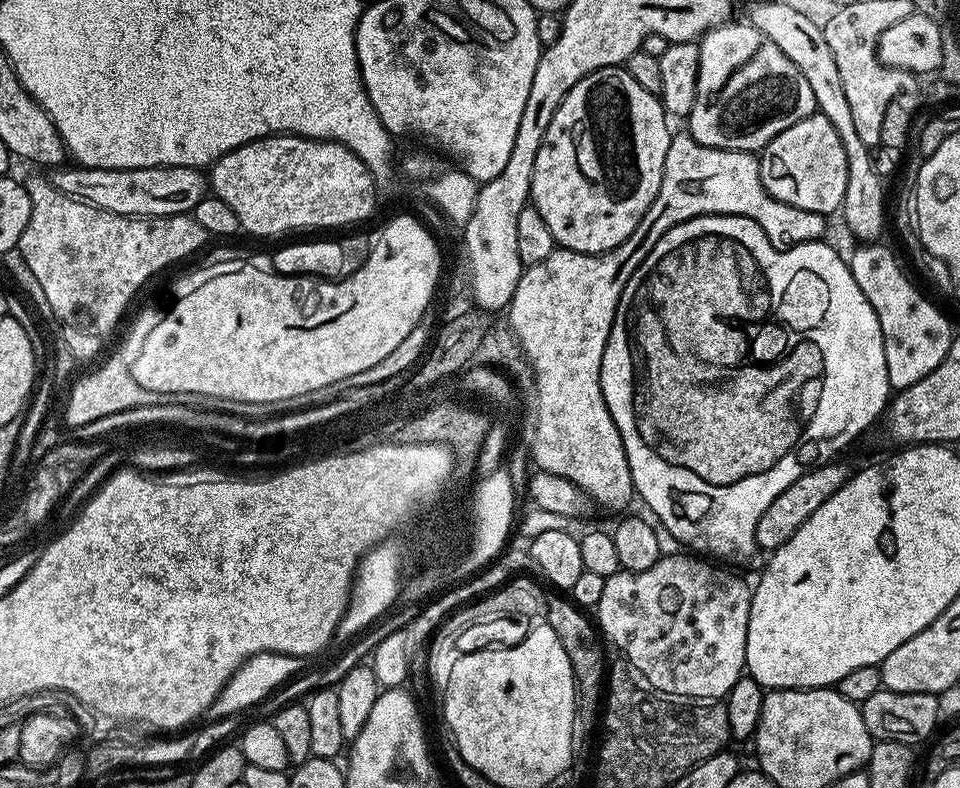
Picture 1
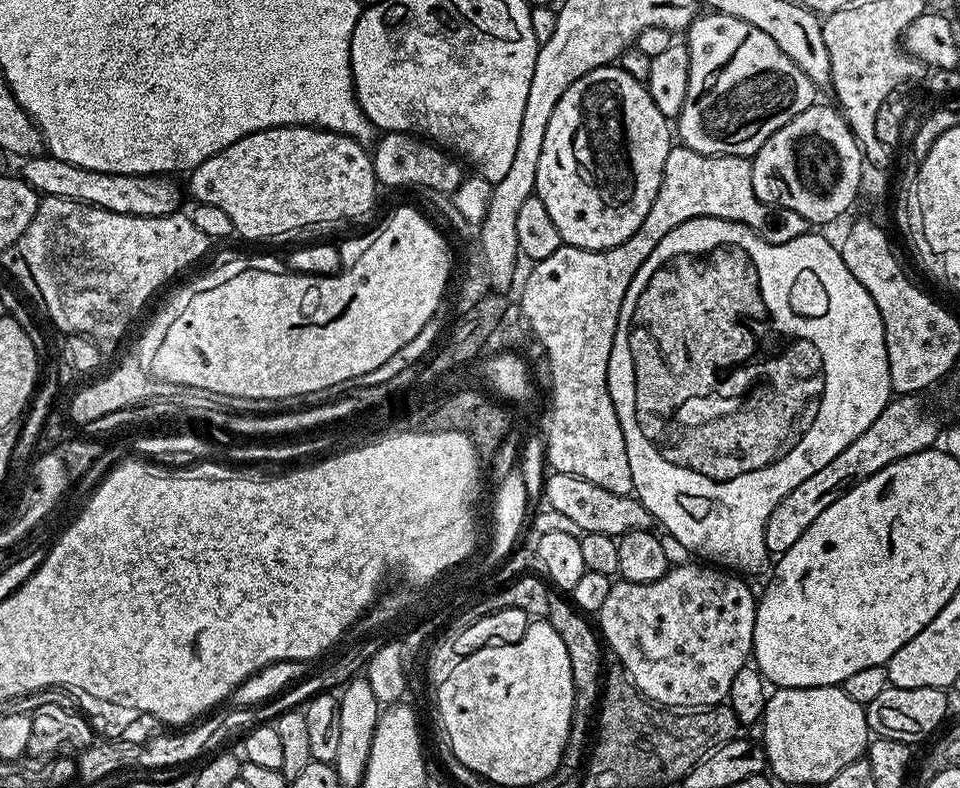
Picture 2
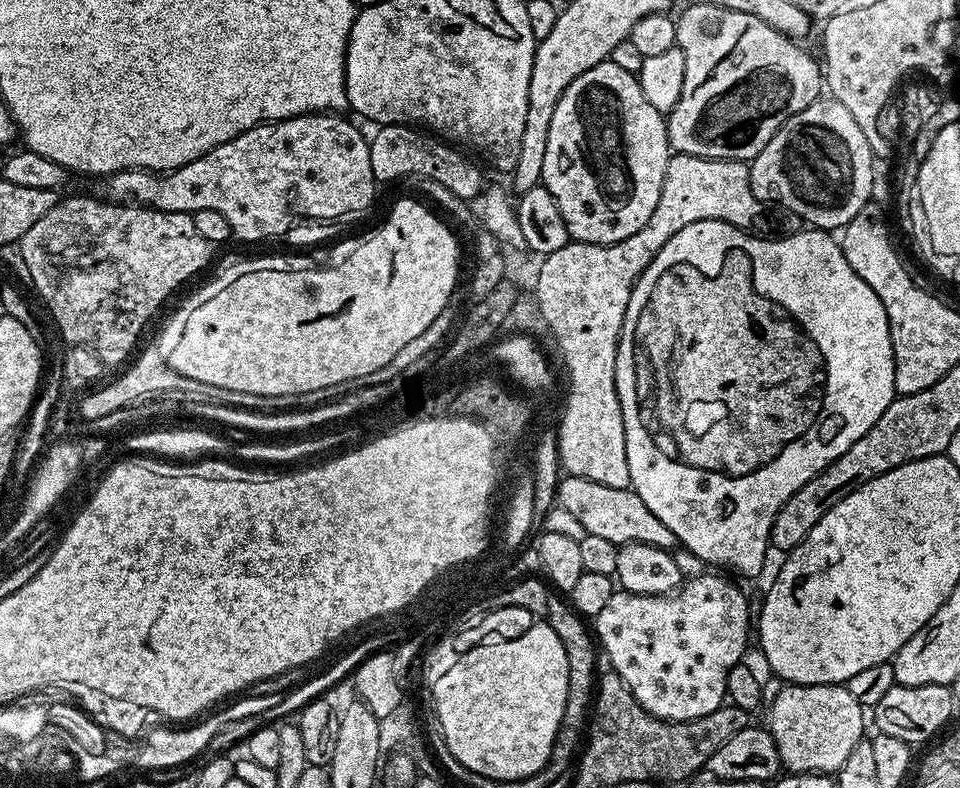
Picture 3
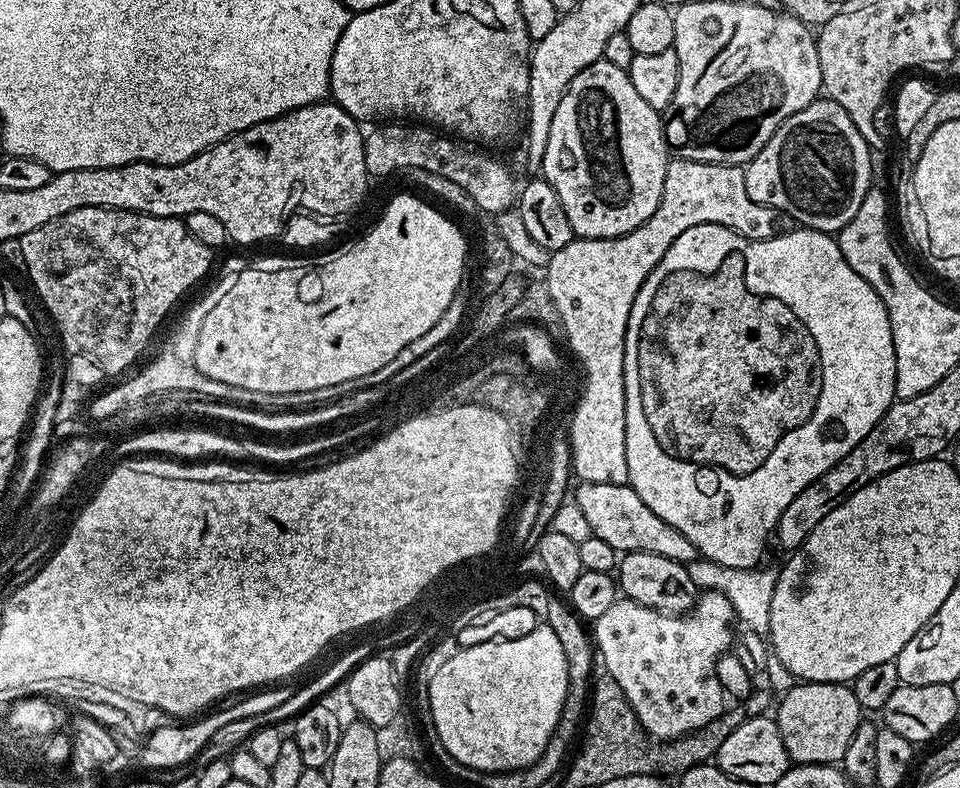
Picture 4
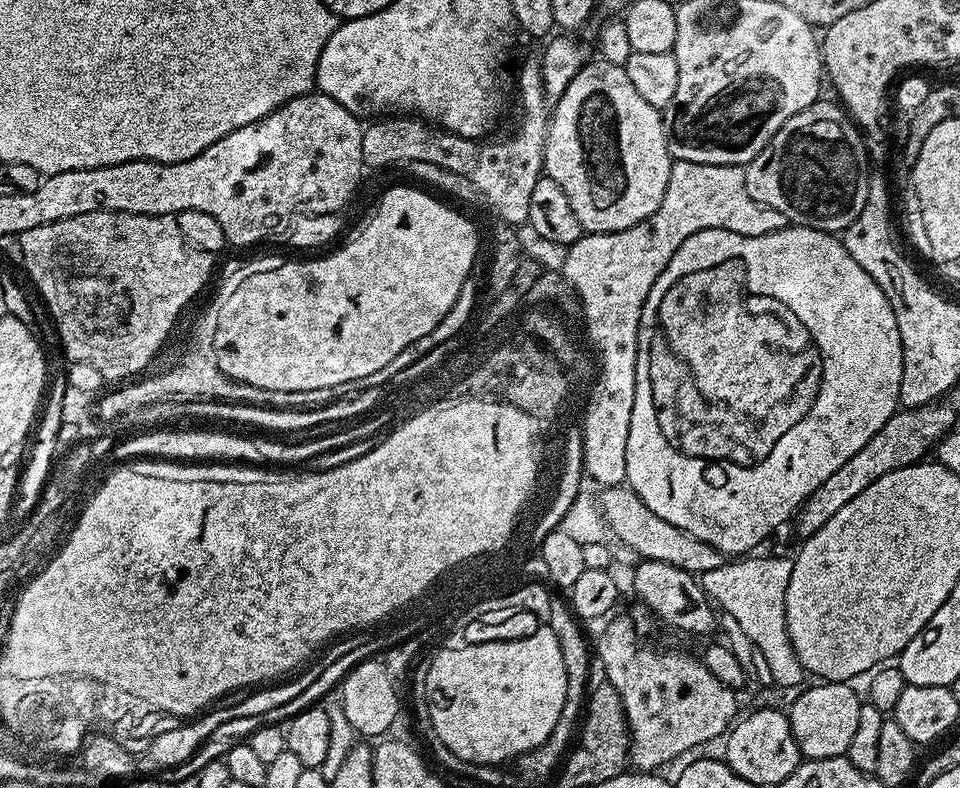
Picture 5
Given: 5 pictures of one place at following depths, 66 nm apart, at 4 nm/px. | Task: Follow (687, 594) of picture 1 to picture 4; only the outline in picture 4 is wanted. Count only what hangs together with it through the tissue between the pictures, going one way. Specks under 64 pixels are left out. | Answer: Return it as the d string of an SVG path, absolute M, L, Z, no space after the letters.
M701 591L697 595L696 605L692 607L692 611L685 612L683 616L664 616L658 610L650 610L650 606L642 606L627 598L618 598L614 602L614 606L610 606L610 610L606 610L606 614L602 614L602 618L598 618L591 625L590 632L594 637L594 648L602 664L604 660L603 671L610 678L614 678L614 682L618 682L618 686L622 686L622 690L644 731L648 733L649 737L655 738L657 741L667 742L679 740L681 736L688 736L700 728L705 728L707 724L714 722L714 718L718 718L726 711L726 703L724 704L726 693L720 684L720 679L716 676L716 663L720 656L725 655L731 649L728 647L732 644L732 624L734 625L735 620L736 611L734 606L730 606L730 598L726 598L726 594Z

